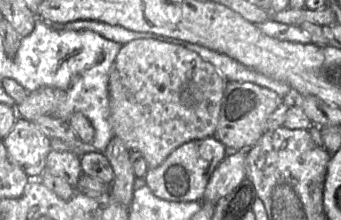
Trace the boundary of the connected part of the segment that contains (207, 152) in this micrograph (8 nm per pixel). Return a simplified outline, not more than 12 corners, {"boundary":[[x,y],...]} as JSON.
{"boundary":[[215,136],[173,150],[144,180],[160,199],[202,202],[228,148]]}

